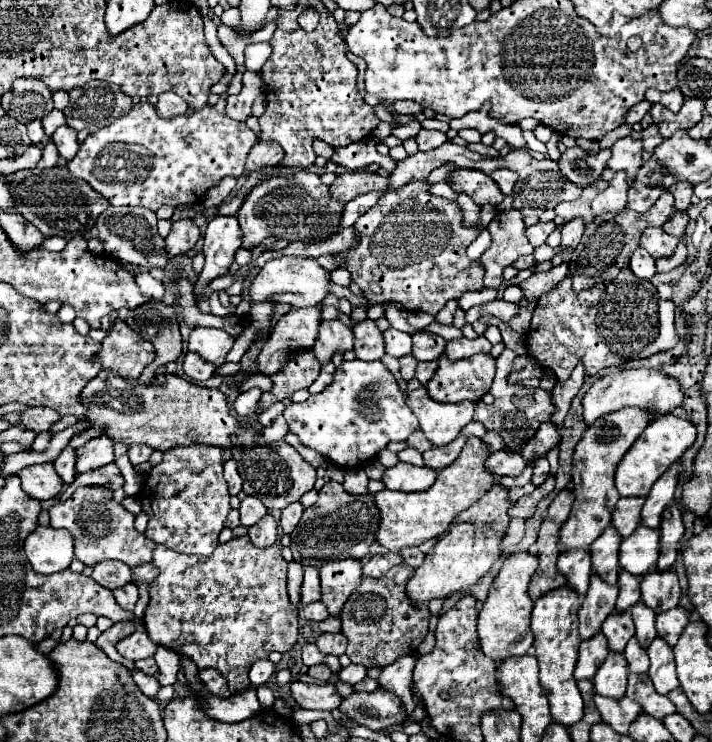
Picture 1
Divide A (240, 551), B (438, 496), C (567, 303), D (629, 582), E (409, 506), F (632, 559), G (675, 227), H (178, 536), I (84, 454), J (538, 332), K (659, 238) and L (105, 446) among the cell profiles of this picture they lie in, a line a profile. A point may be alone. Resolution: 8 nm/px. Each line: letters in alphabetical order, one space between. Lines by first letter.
A
B E
C J
D
F
G
H
I L
K

